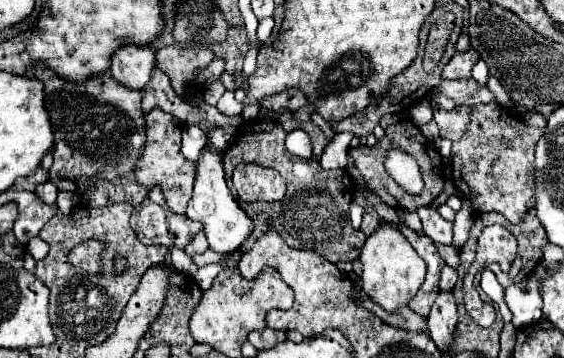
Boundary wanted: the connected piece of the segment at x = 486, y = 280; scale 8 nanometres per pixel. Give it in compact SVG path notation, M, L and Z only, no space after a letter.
M487 269L481 275L481 288L492 301L498 304L500 313L503 315L503 321L509 323L511 321L511 311L507 309L504 301L504 288L499 284L496 276L491 271L487 271Z

